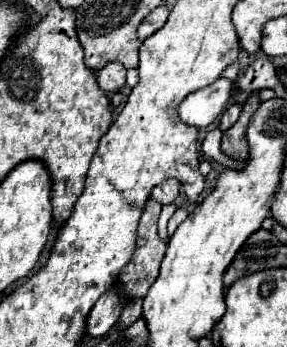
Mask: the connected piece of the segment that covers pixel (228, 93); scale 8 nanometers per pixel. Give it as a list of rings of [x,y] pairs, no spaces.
[[[217,79],[215,83],[187,95],[179,107],[179,117],[195,127],[207,127],[229,107],[233,99],[233,81]]]

